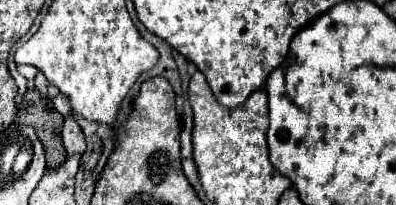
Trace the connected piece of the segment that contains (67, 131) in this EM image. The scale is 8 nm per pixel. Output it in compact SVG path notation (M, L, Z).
M68 116L66 122L64 122L62 142L64 142L64 148L66 148L68 156L70 156L70 154L84 154L84 150L86 150L84 134L82 134L78 122L74 120L74 116Z

